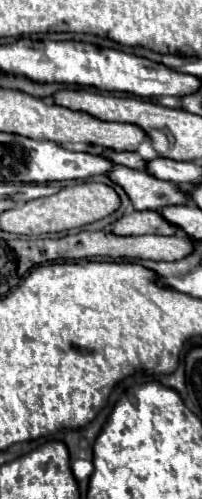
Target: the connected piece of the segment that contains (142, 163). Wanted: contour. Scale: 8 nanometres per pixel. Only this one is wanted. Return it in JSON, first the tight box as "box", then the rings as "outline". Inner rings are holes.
{"box":[103,150,147,170],"outline":[[[103,150],[103,156],[111,158],[115,164],[123,164],[127,168],[135,168],[135,170],[145,170],[147,168],[147,160],[143,160],[137,152],[113,152],[113,150]]]}

